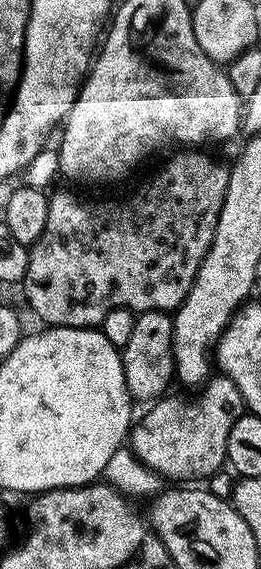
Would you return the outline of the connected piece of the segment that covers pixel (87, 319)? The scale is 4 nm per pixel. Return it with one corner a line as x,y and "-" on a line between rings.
179,150
179,153
144,188
137,189
132,196
127,196
124,200
82,200
71,192
50,193
47,201
49,216
45,218
45,228
41,230
41,236
37,238
35,244
30,245
29,266
21,285
21,291
27,295
28,306
44,320
42,322
44,325
57,328
95,328
102,325
103,319
114,308
127,308
128,311
136,314
140,312
171,314
183,305
184,298
189,294
189,290
199,276
203,259
207,257
207,252
215,241
215,231
231,177
231,169
226,163
223,165
221,161
214,160
213,157
199,151
203,150

